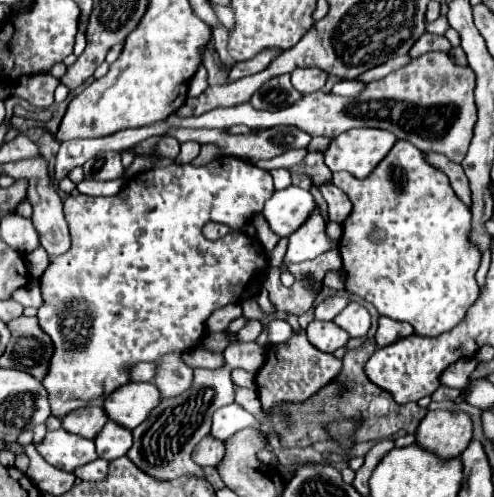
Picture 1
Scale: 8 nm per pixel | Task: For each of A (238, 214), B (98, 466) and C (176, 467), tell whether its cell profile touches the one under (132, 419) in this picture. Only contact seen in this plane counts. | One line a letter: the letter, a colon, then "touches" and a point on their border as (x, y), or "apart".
A: touches (112, 391)
B: apart
C: touches (148, 415)

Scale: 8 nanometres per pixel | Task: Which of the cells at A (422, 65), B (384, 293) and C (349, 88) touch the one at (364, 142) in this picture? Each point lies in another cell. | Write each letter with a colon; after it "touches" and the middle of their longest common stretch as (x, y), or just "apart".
A: touches (368, 127)
B: touches (371, 170)
C: apart

